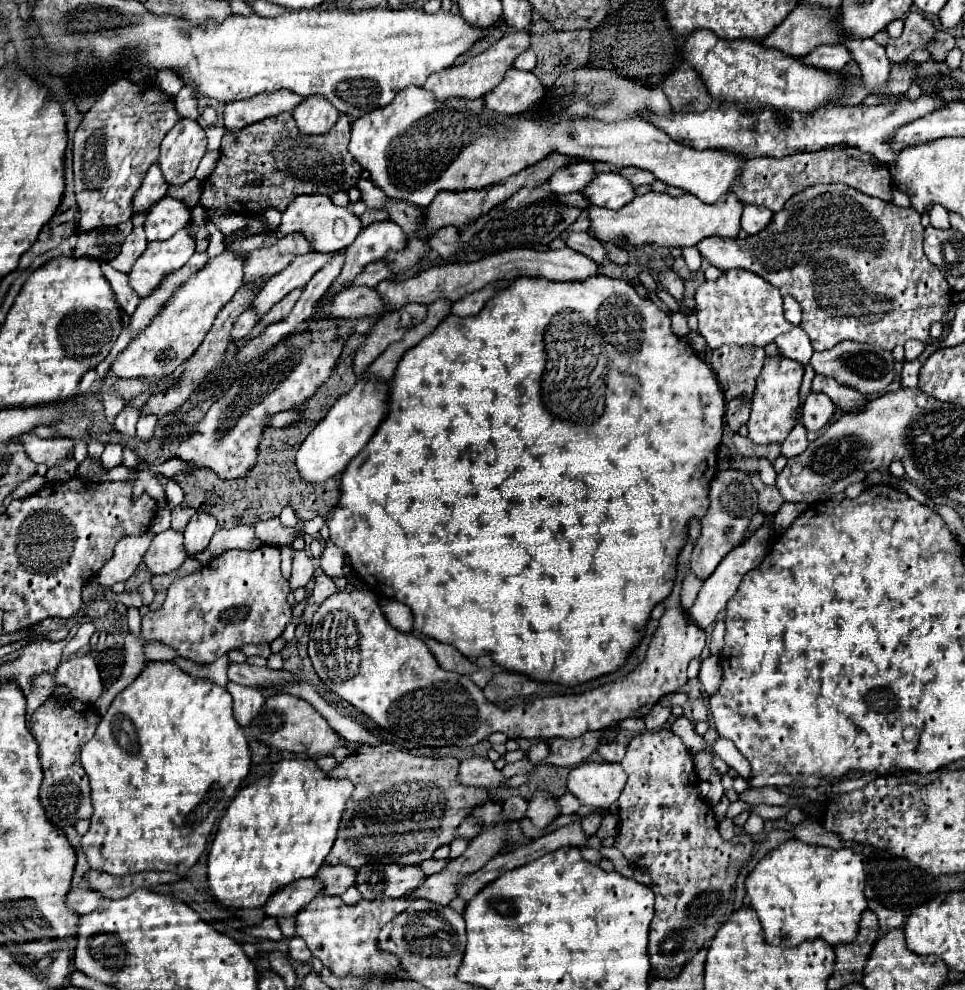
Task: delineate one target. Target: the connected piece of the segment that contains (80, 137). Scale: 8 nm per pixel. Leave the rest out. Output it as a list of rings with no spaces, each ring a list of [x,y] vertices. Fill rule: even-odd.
[[[122,78],[112,82],[106,92],[84,114],[74,134],[74,182],[80,210],[80,230],[118,226],[132,218],[132,196],[140,188],[148,168],[158,160],[160,142],[182,116],[176,112],[174,98],[154,85],[147,88]]]

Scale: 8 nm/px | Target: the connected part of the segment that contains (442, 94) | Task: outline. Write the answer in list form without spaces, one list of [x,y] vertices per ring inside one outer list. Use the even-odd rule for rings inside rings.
[[[512,32],[506,34],[504,38],[500,38],[496,44],[492,44],[486,52],[472,56],[468,62],[464,62],[462,66],[450,66],[438,74],[432,74],[424,88],[434,92],[436,98],[446,100],[450,96],[462,96],[462,98],[482,98],[484,94],[492,92],[492,88],[498,86],[498,82],[502,82],[506,70],[514,64],[514,60],[518,58],[518,54],[522,54],[524,50],[530,48],[530,32]]]

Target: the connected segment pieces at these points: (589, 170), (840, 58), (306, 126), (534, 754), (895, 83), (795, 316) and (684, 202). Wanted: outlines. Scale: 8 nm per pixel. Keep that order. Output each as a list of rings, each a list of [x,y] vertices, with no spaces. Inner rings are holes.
[[[574,162],[552,174],[548,186],[554,194],[580,192],[592,180],[592,176],[594,176],[594,168],[590,162]]]
[[[834,44],[834,46],[818,46],[800,60],[806,66],[814,66],[824,72],[838,72],[846,62],[850,62],[850,54],[842,44]]]
[[[320,96],[302,100],[292,114],[300,132],[304,134],[324,134],[336,124],[340,116],[338,110],[326,98]]]
[[[538,740],[538,742],[528,750],[528,760],[530,760],[530,762],[542,762],[542,760],[546,760],[548,752],[550,752],[550,750],[548,750],[546,742]]]
[[[908,62],[902,68],[898,64],[892,64],[892,82],[888,82],[888,94],[884,94],[884,98],[902,96],[910,88],[912,78],[914,78],[914,64],[912,62]]]
[[[792,296],[784,298],[784,314],[786,314],[786,320],[792,322],[794,326],[798,326],[802,322],[802,308],[796,300],[792,300]]]
[[[648,192],[644,196],[636,196],[632,202],[622,206],[620,210],[608,210],[598,206],[588,206],[590,214],[590,230],[598,234],[602,240],[612,240],[620,248],[630,246],[642,246],[642,244],[658,244],[666,248],[684,248],[684,246],[696,246],[702,238],[708,236],[724,236],[724,238],[736,238],[740,234],[740,214],[742,214],[744,202],[736,198],[734,194],[728,194],[728,198],[722,198],[714,204],[704,204],[692,194],[682,194],[678,198],[658,192]],[[620,236],[626,236],[626,242],[620,242]]]

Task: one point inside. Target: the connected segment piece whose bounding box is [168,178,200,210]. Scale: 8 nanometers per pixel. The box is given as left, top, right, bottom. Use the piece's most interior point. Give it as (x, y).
(190, 193)

